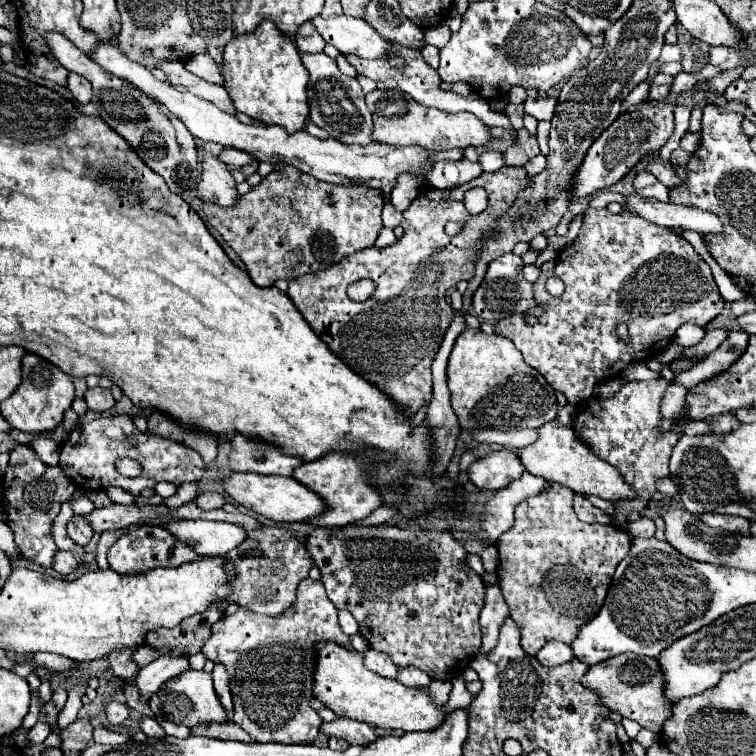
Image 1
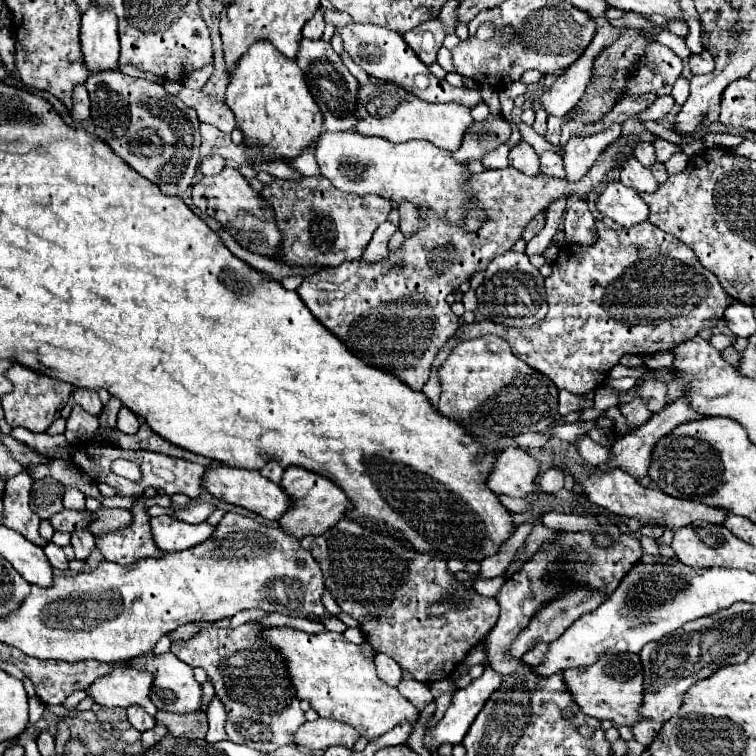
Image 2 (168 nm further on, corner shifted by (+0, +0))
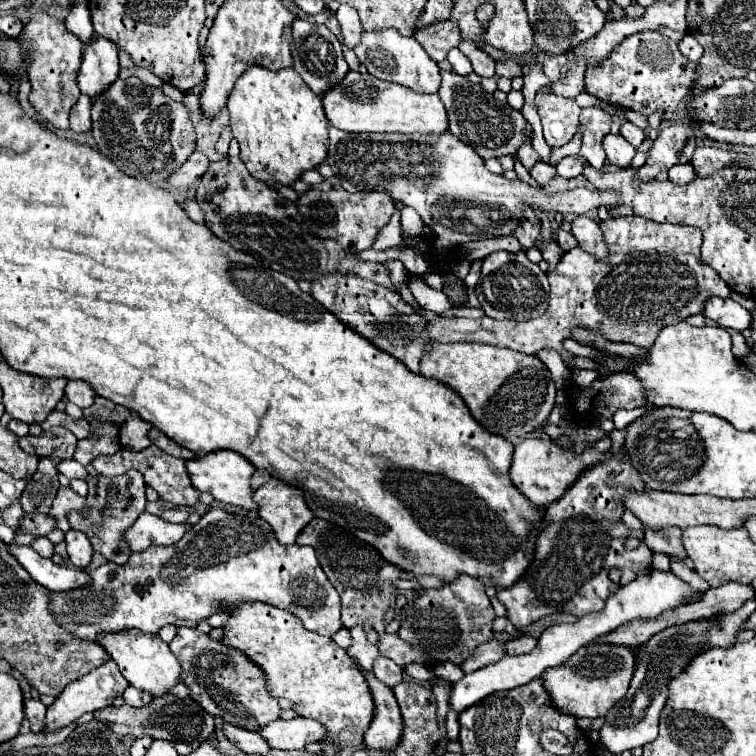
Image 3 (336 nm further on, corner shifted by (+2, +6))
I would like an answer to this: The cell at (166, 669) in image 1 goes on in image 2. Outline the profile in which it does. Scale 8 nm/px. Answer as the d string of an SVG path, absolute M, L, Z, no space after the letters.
M119 668L113 670L111 674L105 674L103 678L97 678L91 686L89 686L89 696L101 704L101 706L121 706L121 708L129 708L129 706L141 706L147 714L155 716L157 708L151 702L149 694L151 694L151 686L153 686L153 674L147 670L135 670L135 668Z

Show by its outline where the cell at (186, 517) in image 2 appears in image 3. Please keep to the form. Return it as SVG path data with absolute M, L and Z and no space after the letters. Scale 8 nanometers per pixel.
M173 508L173 510L165 510L165 512L161 514L161 518L163 518L163 520L169 520L169 522L173 522L173 524L183 524L183 522L189 518L189 514L183 512L183 510Z

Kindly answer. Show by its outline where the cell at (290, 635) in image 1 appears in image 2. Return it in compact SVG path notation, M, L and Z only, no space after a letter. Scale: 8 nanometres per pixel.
M245 622L237 628L215 628L207 624L189 642L173 642L171 654L189 666L205 668L217 698L225 704L225 730L231 742L271 752L279 746L295 746L293 736L305 722L305 714L299 708L285 658L261 636L263 630L265 626L261 622Z

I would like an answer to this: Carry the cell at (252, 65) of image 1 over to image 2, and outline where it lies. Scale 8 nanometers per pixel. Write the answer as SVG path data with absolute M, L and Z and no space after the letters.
M267 40L255 42L235 64L235 72L229 78L227 106L233 110L237 118L237 126L243 130L245 144L261 144L265 154L255 154L247 150L249 162L251 160L287 160L299 156L301 150L305 150L311 140L319 138L323 132L323 116L309 94L309 88L305 84L303 72L299 70L295 60L285 58L275 50L275 46Z

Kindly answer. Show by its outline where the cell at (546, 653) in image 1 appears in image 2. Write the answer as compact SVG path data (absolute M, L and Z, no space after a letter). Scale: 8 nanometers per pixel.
M537 644L537 646L531 648L521 660L527 662L529 666L539 666L539 664L543 664L543 658L545 658L545 654L547 654L547 648L549 648L549 644Z

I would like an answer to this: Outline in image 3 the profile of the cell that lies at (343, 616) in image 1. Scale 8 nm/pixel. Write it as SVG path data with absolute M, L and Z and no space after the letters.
M213 508L201 516L193 526L189 536L183 536L175 546L153 546L145 552L131 554L125 566L107 562L91 572L93 584L87 588L77 588L71 592L51 594L51 614L59 624L79 638L95 640L99 632L121 632L137 628L147 634L157 634L167 624L179 624L183 620L199 622L215 614L217 608L233 608L241 600L259 600L275 608L287 610L301 618L307 630L319 632L323 636L333 636L343 624L339 618L341 600L333 584L329 584L323 568L317 562L315 550L311 546L281 546L271 530L271 526L261 518L237 516L225 510Z

